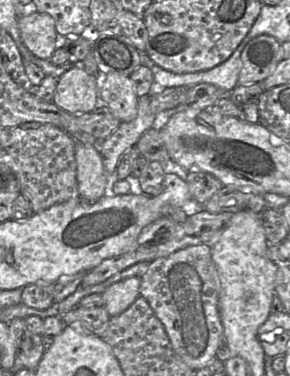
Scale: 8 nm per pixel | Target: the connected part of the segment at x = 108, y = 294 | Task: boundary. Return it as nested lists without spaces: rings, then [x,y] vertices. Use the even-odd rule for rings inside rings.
[[[138,276],[128,277],[105,289],[102,293],[104,305],[110,317],[117,316],[129,308],[140,296],[141,279]]]

